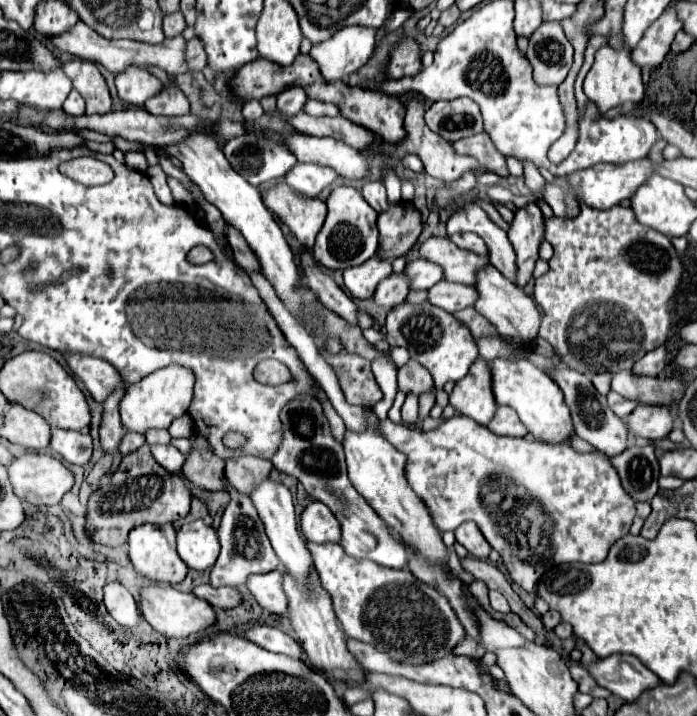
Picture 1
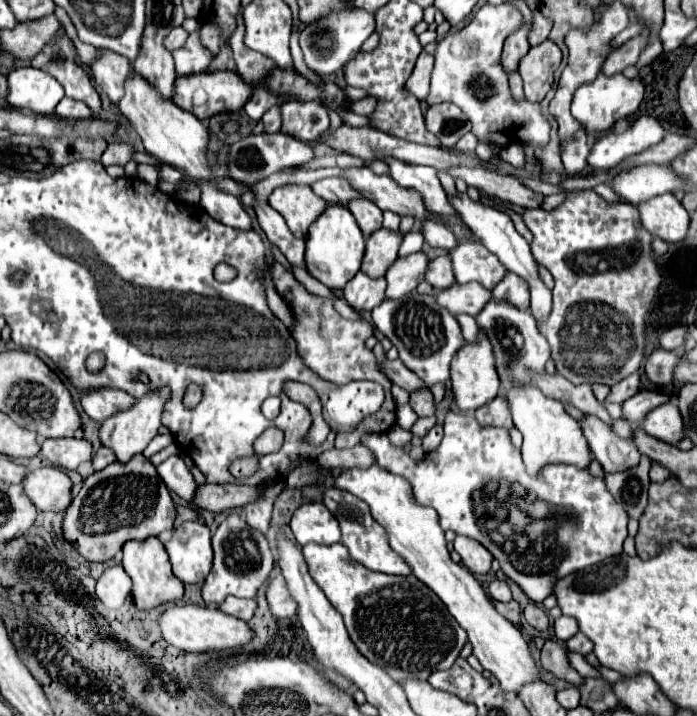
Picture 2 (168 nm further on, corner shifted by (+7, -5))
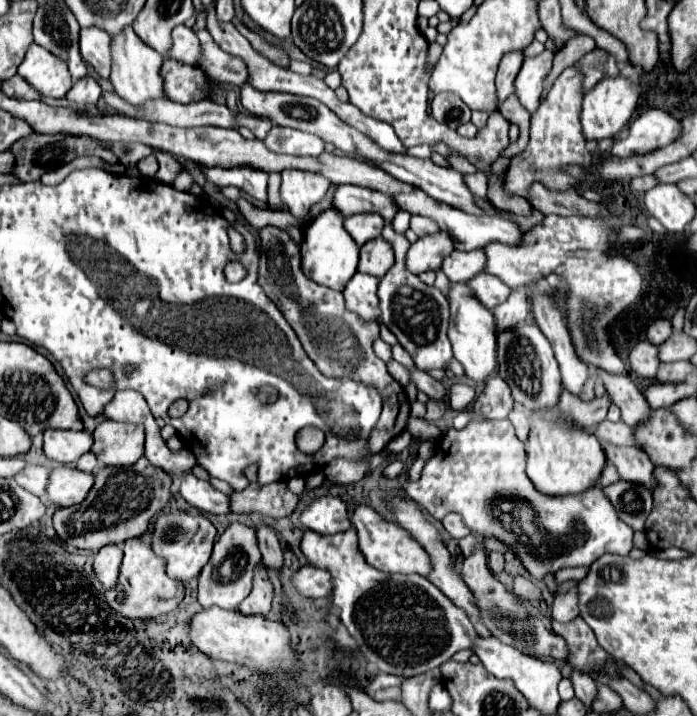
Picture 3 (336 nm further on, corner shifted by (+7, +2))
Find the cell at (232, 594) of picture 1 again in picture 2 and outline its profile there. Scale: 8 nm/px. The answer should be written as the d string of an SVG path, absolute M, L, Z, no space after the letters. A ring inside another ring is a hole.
M227 598L219 606L219 610L223 610L225 614L231 614L231 616L241 618L241 620L251 620L255 614L255 608L257 608L255 600L239 600L239 598Z

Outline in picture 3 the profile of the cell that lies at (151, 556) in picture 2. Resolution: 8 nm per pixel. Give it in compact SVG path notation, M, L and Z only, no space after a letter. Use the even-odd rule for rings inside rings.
M135 537L123 543L123 565L121 565L121 579L119 587L107 591L107 603L111 609L119 611L125 617L139 617L139 619L153 619L163 613L173 611L185 597L185 585L181 581L169 579L165 571L165 559L153 555L153 547L149 541Z

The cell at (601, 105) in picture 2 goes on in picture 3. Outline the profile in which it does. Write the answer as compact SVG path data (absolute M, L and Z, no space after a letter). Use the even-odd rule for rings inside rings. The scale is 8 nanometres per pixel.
M623 75L601 79L591 91L587 91L583 95L579 117L581 117L585 137L591 141L601 141L601 139L617 135L629 123L629 119L637 107L637 99L639 99L639 87L631 79L627 79Z

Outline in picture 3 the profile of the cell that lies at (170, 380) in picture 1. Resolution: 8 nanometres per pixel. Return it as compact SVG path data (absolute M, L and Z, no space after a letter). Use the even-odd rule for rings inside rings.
M101 421L93 431L93 439L91 451L103 465L129 467L143 455L145 431L117 421Z

